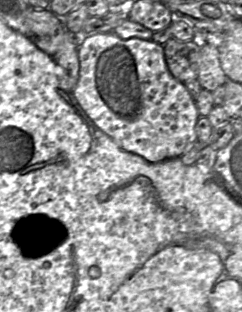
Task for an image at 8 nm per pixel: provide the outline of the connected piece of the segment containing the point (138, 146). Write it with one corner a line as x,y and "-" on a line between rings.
113,31
91,36
81,36
78,46
79,57
79,79
72,91
72,96
79,104
93,124
105,135
107,135
118,147
126,152
138,155
150,163
158,163
167,159
180,158
188,148
197,141
196,123
200,114
196,107
195,100
184,84
178,81
169,71
162,44
140,38
121,39

